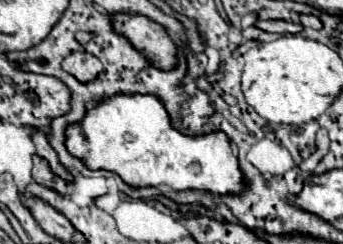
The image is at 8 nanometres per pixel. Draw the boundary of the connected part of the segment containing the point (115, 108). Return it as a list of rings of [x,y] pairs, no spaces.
[[[115,95],[95,107],[89,107],[85,119],[67,129],[67,149],[71,155],[83,159],[91,169],[109,169],[117,173],[131,187],[159,187],[169,185],[175,191],[205,189],[211,193],[239,193],[245,187],[239,161],[233,153],[231,141],[225,133],[211,133],[189,137],[171,127],[163,103],[153,95]]]

